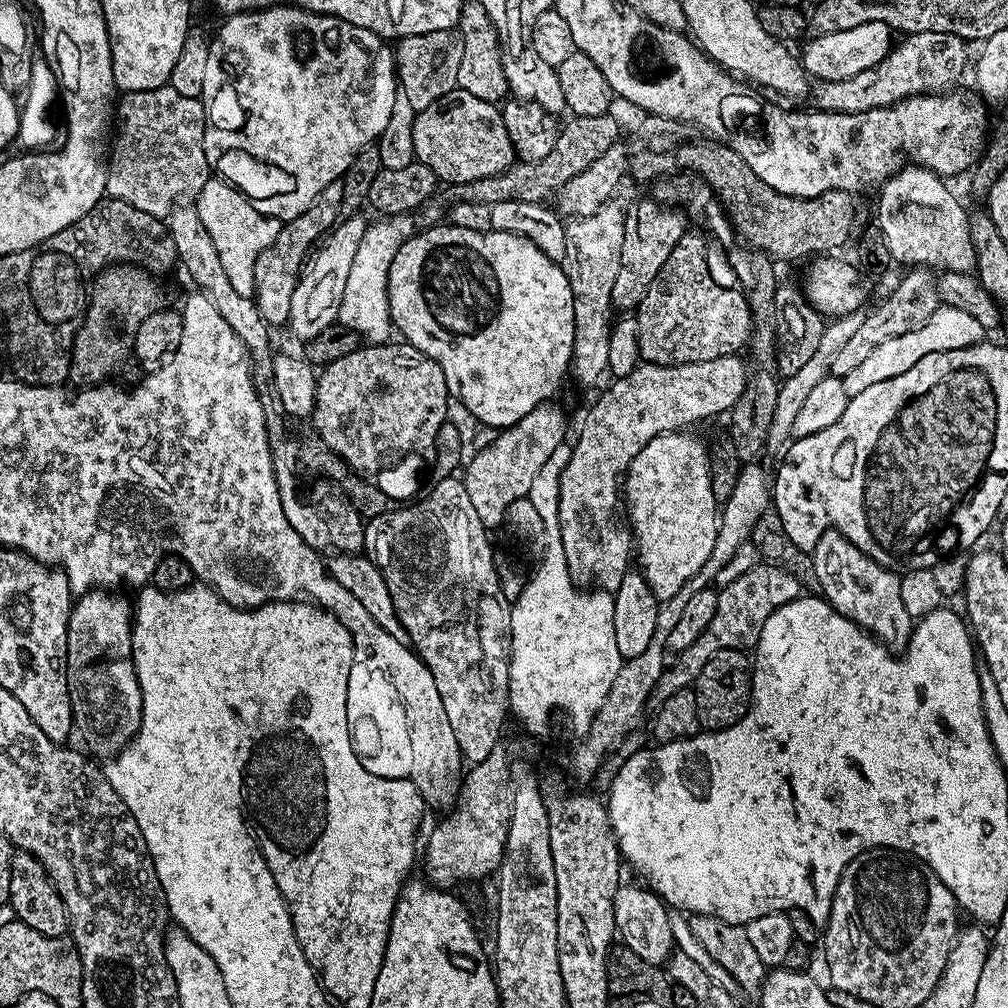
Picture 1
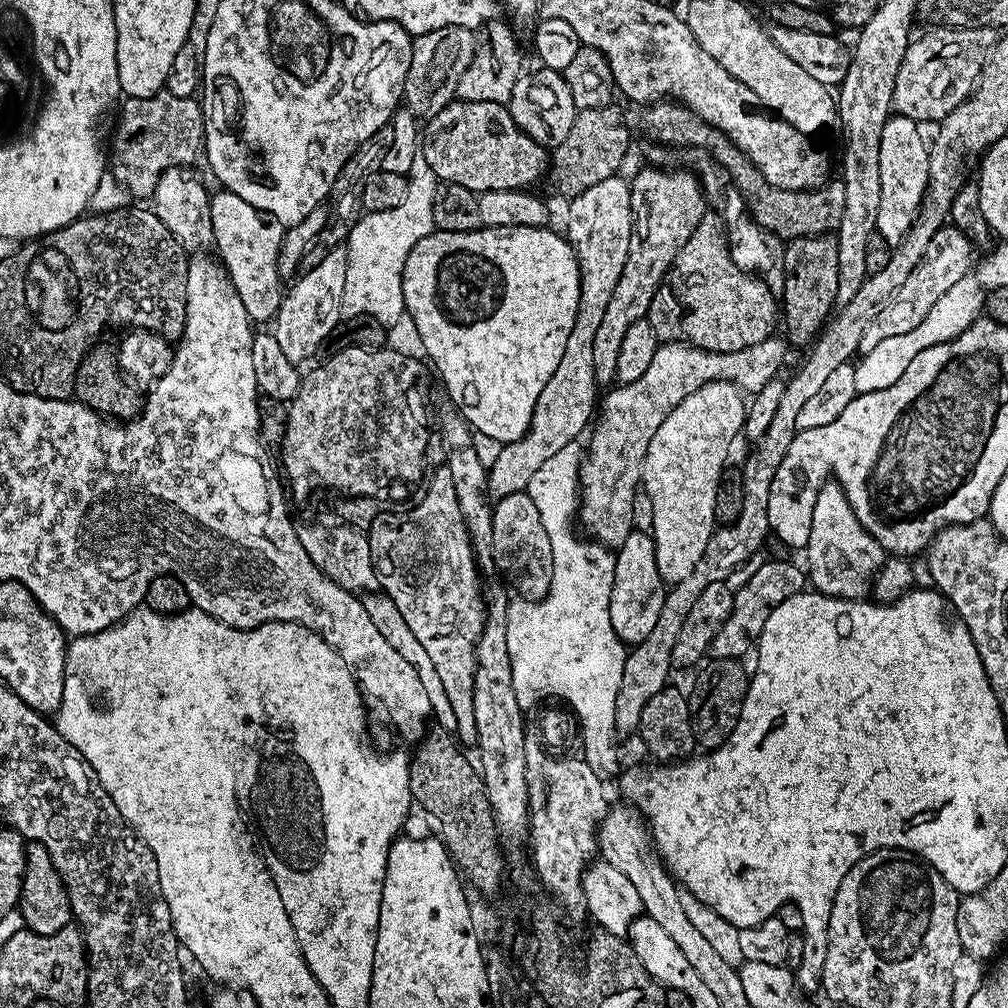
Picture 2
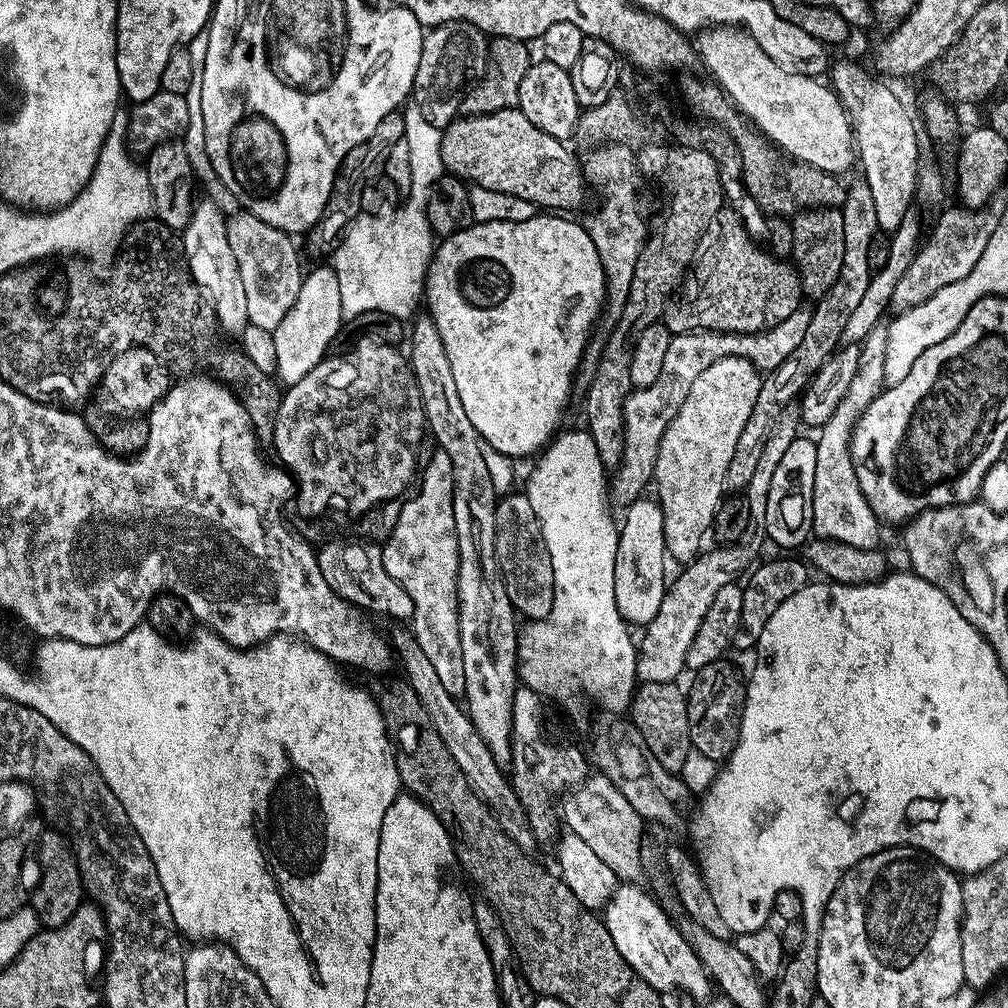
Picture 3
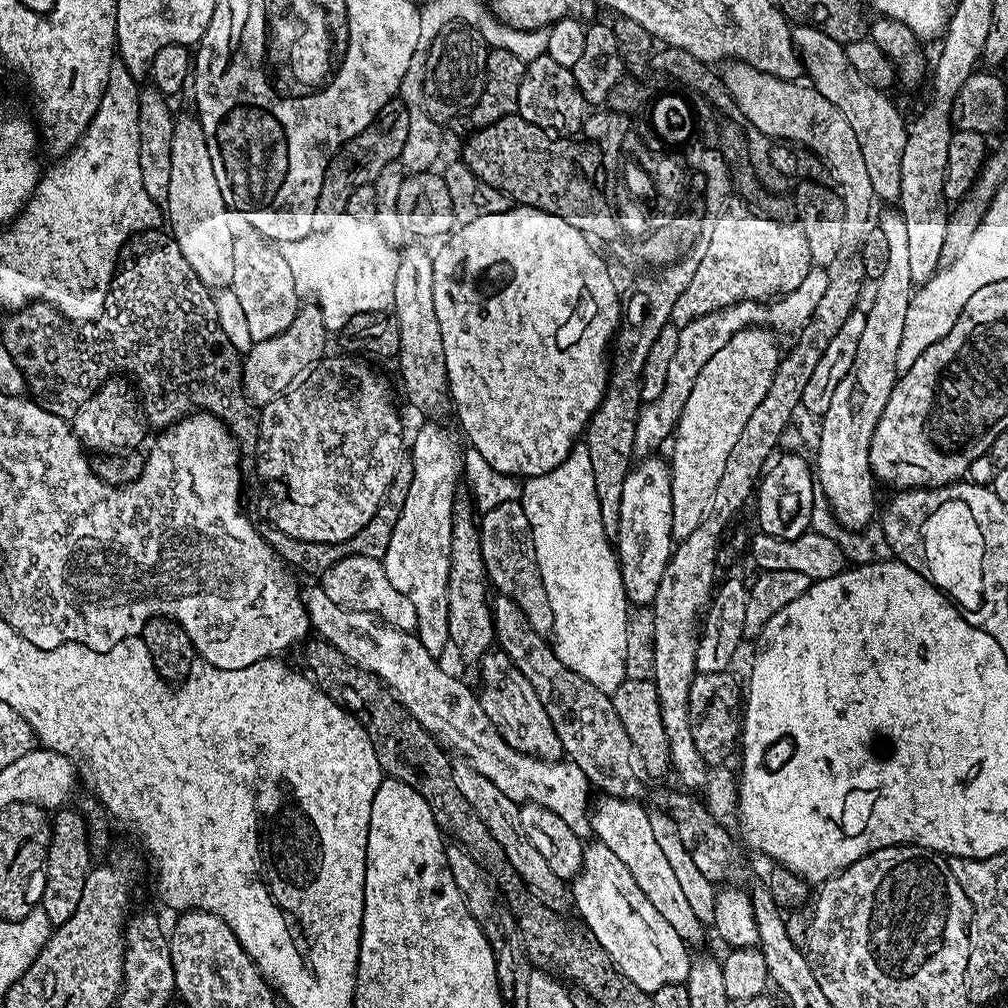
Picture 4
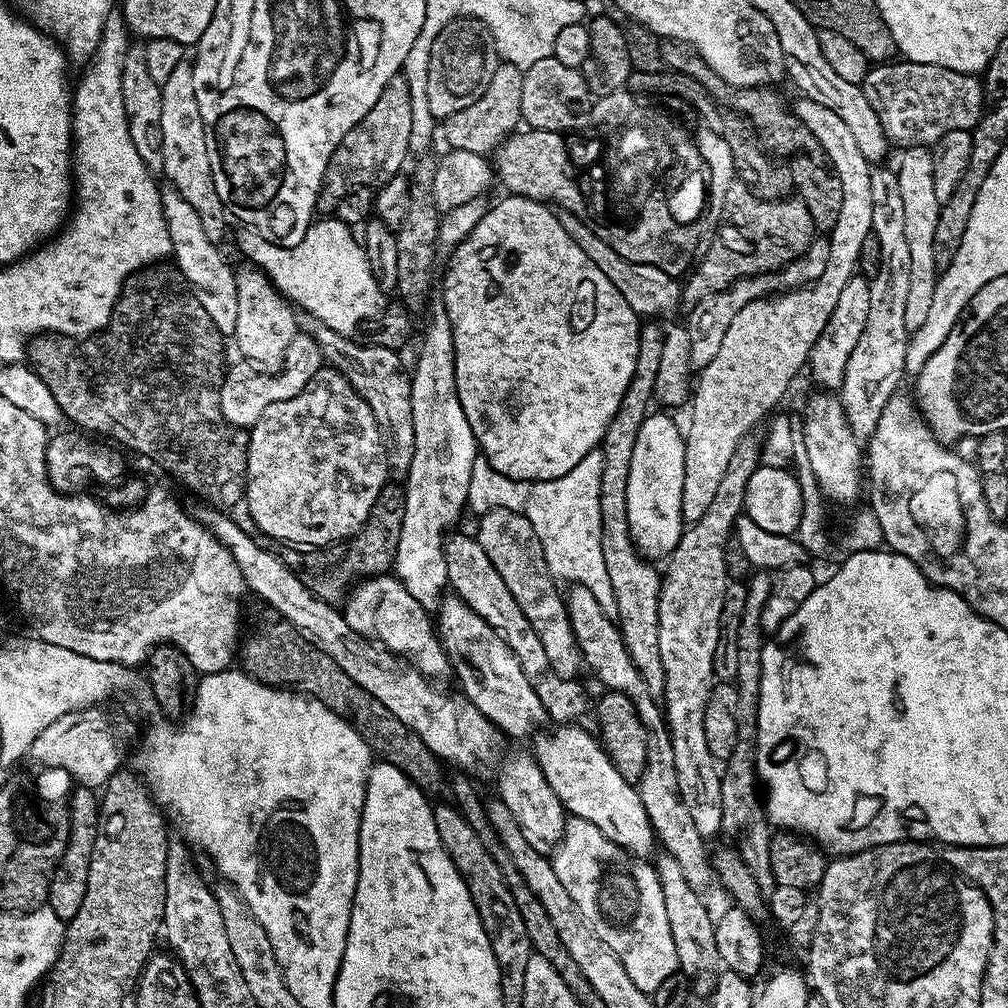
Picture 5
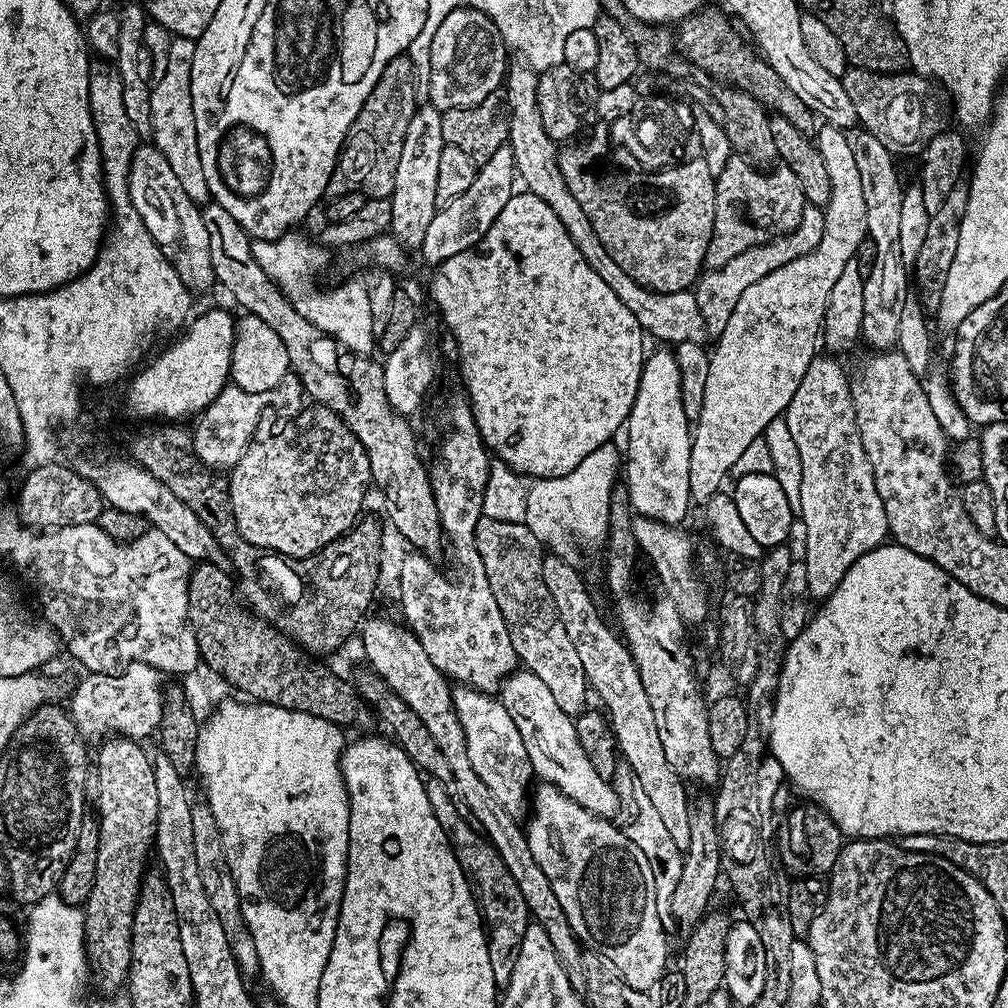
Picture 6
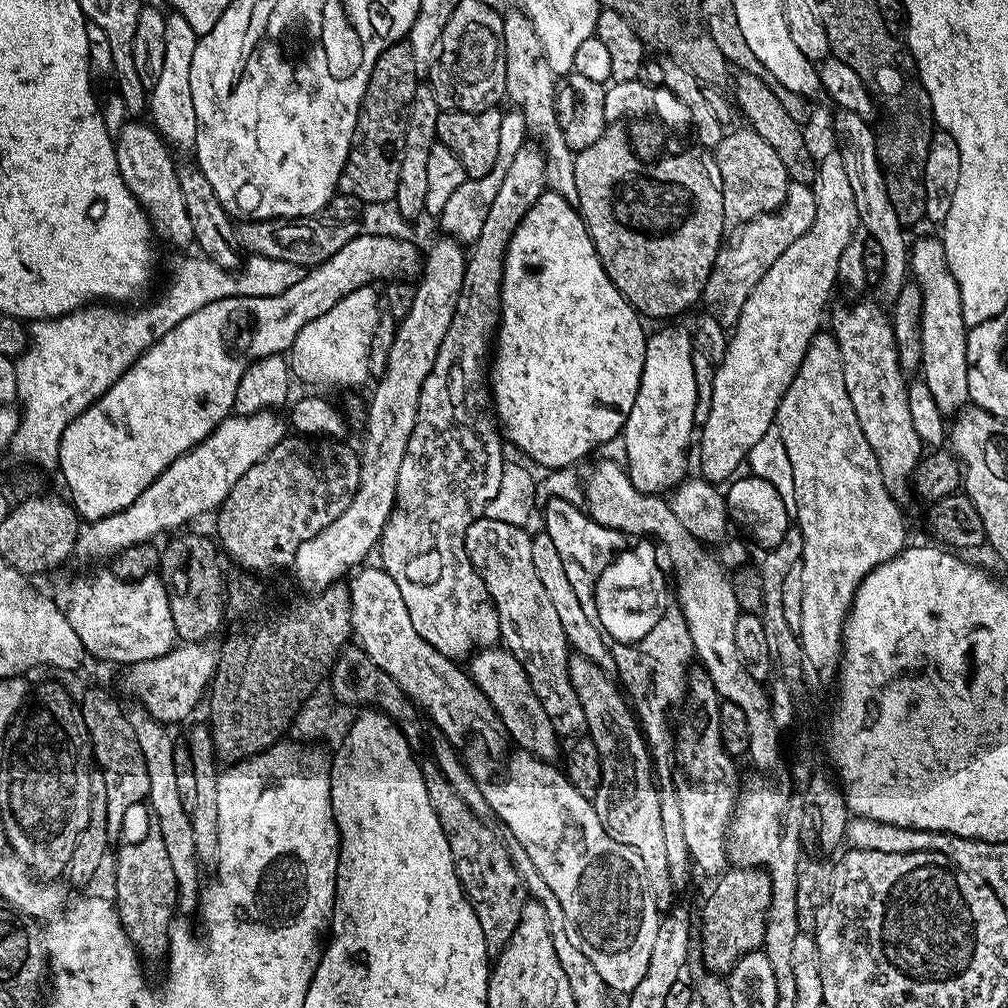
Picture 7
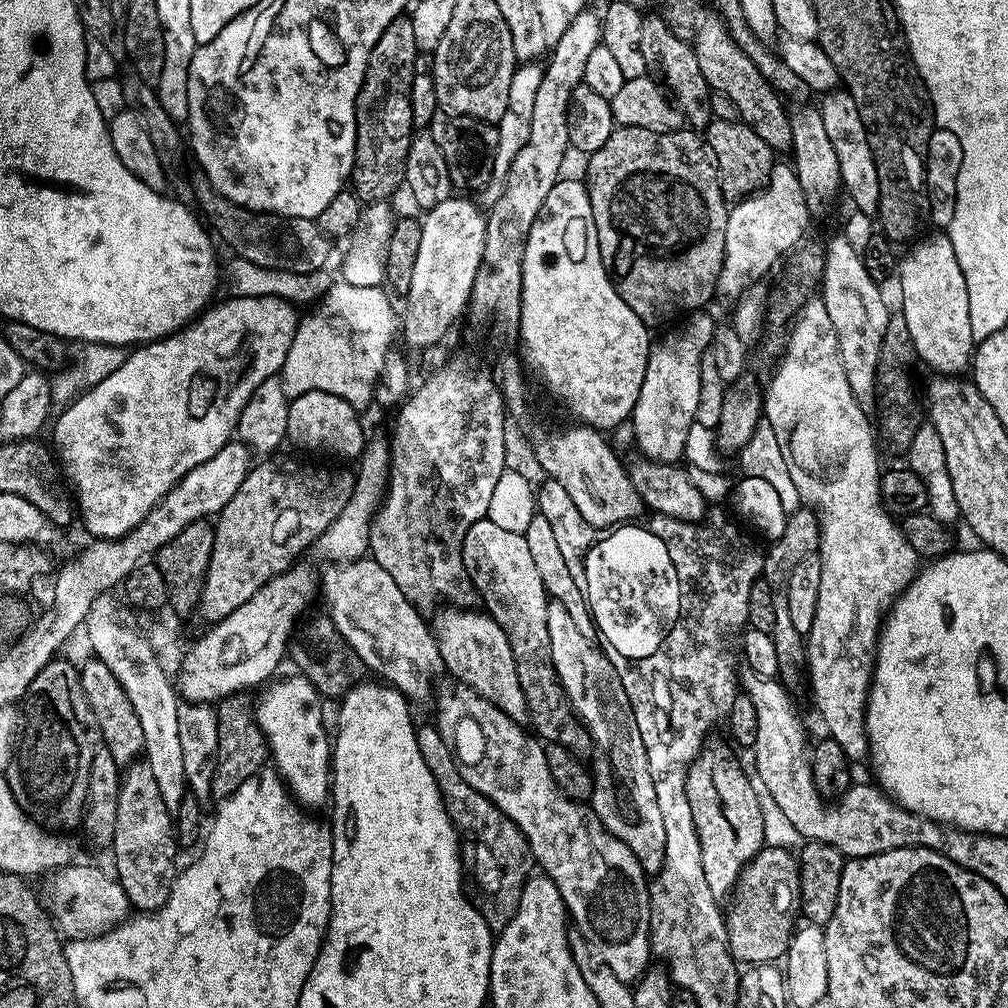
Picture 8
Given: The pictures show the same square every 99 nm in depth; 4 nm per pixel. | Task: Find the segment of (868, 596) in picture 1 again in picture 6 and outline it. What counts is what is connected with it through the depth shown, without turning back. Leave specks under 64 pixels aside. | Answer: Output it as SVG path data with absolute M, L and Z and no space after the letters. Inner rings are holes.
M859 126L847 129L846 132L848 141L850 142L850 151L854 154L854 166L858 166L859 181L862 182L862 199L866 201L866 226L868 227L867 239L872 240L872 248L876 251L876 257L872 260L872 269L867 269L866 275L864 277L864 293L866 294L866 306L862 306L862 326L860 327L860 335L862 337L863 343L868 343L872 350L888 350L893 347L898 338L898 318L902 314L902 306L906 306L906 298L910 295L910 268L902 262L902 254L900 253L900 247L898 246L898 229L900 225L900 219L902 218L902 194L904 193L904 188L902 183L900 184L900 176L896 173L897 161L894 159L893 153L886 150L886 146L882 146L882 142L878 142L878 138L874 138L874 134L870 134L865 128Z

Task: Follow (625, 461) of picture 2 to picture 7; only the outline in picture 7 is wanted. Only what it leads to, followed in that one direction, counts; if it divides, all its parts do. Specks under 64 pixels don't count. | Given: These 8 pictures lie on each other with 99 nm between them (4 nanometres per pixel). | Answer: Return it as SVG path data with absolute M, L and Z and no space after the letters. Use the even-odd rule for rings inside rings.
M789 183L788 191L784 193L784 204L774 212L767 212L750 222L739 225L736 237L729 239L716 255L714 266L710 270L710 278L706 278L703 307L718 322L722 322L725 330L735 328L738 314L742 314L742 306L746 306L746 298L750 298L750 290L758 286L762 274L778 262L778 254L784 253L791 244L814 222L816 209L816 193L809 185Z

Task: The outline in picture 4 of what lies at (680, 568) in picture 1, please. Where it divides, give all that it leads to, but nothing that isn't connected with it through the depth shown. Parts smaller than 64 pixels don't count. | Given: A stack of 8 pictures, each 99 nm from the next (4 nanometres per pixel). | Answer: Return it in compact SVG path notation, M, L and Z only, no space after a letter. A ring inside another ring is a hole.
M749 326L743 328L698 374L698 382L694 382L694 390L690 390L690 398L686 398L686 406L676 424L676 430L670 440L670 502L672 503L672 539L679 542L686 539L708 517L712 509L714 490L718 490L718 482L722 479L722 470L726 467L726 458L730 458L730 450L734 450L734 442L746 430L746 422L750 422L750 414L758 407L758 402L766 398L766 390L770 390L770 378L774 378L774 370L780 364L782 348L776 345L777 337L767 327Z

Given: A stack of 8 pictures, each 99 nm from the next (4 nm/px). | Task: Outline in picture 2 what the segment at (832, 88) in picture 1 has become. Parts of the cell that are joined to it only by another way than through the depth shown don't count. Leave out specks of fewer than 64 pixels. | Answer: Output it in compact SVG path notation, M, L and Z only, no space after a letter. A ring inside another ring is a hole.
M941 25L920 38L915 37L909 43L902 64L898 68L892 95L893 111L899 116L910 117L914 121L940 121L945 118L973 93L981 70L1000 39L999 31L988 25L968 25L965 28Z

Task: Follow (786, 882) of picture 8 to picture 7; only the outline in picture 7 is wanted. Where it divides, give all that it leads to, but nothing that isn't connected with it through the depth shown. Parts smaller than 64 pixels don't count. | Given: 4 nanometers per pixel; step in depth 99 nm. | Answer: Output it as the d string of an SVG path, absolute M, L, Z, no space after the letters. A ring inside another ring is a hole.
M731 867L713 884L715 886L704 904L704 913L700 916L700 928L698 924L698 952L700 948L700 956L709 973L727 974L736 965L738 958L764 947L764 935L772 907L772 877L761 867Z

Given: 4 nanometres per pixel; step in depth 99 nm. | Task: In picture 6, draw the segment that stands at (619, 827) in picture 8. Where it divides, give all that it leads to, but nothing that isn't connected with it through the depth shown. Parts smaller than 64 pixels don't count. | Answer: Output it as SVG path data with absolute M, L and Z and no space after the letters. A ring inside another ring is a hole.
M617 767L614 787L616 797L620 799L618 820L622 825L622 830L626 834L626 838L630 838L630 842L634 842L634 846L638 846L638 850L642 850L646 862L650 862L650 870L654 874L654 898L659 921L665 932L675 933L674 930L677 931L678 925L673 916L671 902L674 892L678 890L678 882L682 879L684 852L674 843L674 838L670 838L670 830L666 830L666 825L662 823L662 817L655 812L650 798L646 798L646 790L642 790L642 786L638 786L631 768Z

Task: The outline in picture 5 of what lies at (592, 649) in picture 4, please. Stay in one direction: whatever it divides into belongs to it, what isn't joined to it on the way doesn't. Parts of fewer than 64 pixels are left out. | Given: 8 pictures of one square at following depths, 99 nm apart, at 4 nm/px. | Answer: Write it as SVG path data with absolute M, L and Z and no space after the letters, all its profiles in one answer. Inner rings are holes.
M599 450L586 454L570 474L562 474L562 478L553 480L538 480L531 485L529 481L506 478L498 474L489 466L487 460L477 458L474 469L471 470L470 489L467 490L467 509L476 516L488 513L492 509L514 510L524 512L530 526L534 526L534 534L538 534L544 561L548 567L548 573L553 580L563 582L568 580L569 585L581 584L598 598L602 610L609 614L615 613L614 590L610 586L610 574L606 574L606 562L602 558L602 518L598 514L598 482L602 478L602 454Z

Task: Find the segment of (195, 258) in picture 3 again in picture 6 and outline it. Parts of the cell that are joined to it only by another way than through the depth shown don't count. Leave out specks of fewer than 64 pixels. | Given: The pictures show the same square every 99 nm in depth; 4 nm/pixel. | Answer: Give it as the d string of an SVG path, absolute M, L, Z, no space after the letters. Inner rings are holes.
M173 36L170 42L170 62L166 62L166 74L152 84L150 110L152 111L151 143L170 162L182 190L198 205L209 203L206 173L202 170L202 154L198 154L198 130L194 122L194 102L190 98L190 70L194 66L196 42L185 36Z

